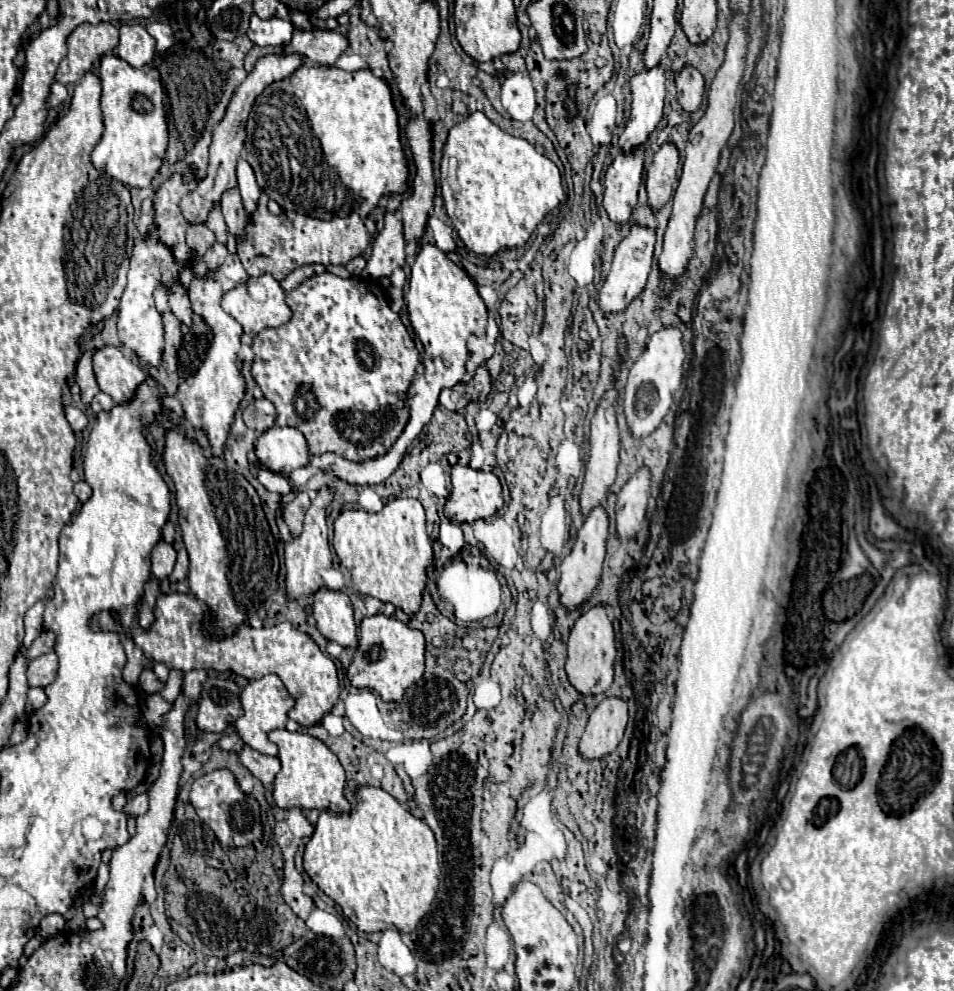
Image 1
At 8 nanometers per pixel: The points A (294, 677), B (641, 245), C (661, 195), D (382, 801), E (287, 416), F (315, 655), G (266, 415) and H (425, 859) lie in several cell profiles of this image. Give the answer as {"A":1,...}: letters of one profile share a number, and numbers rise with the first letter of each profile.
{"A":1,"B":2,"C":3,"D":4,"E":5,"F":1,"G":6,"H":4}

